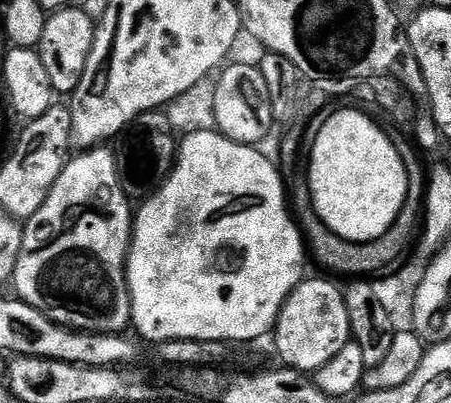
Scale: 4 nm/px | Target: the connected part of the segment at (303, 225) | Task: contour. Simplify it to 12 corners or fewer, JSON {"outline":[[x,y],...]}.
{"outline":[[299,156],[290,201],[311,258],[368,277],[415,238],[420,217],[401,208],[378,240],[356,242],[323,223]]}

